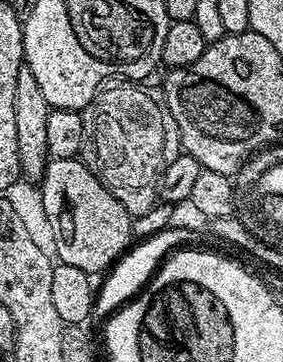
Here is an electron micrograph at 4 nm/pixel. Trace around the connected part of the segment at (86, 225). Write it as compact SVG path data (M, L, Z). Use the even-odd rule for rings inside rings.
M50 158L45 166L45 173L39 181L39 186L41 186L41 211L45 214L47 222L57 223L57 228L53 231L54 237L62 238L61 248L57 251L58 256L56 255L60 262L75 265L75 269L83 269L91 277L97 277L97 274L100 276L108 272L113 264L129 250L131 240L134 238L134 216L129 215L127 209L123 209L120 201L85 168L80 158Z

